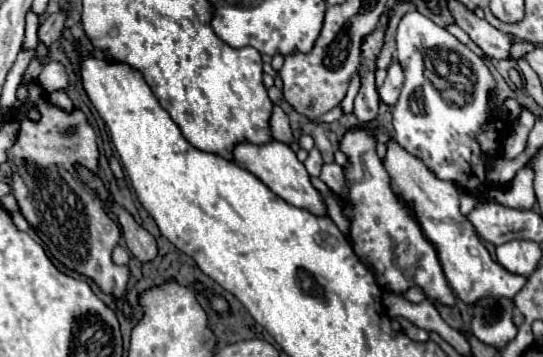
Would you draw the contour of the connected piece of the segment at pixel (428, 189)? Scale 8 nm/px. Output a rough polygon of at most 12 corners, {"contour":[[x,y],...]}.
{"contour":[[389,143],[385,169],[473,307],[513,299],[509,273],[461,213],[463,191]]}

